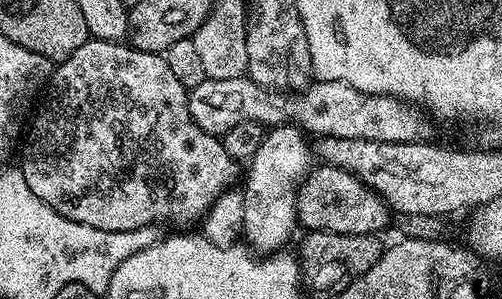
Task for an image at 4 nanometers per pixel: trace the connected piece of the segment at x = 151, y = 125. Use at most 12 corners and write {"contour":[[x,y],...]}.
{"contour":[[89,39],[18,168],[102,231],[192,227],[242,169],[159,53]]}

